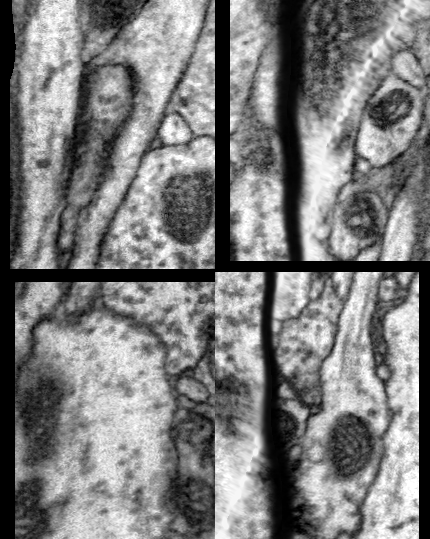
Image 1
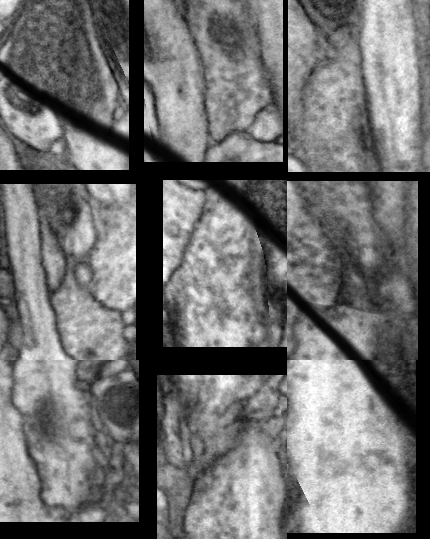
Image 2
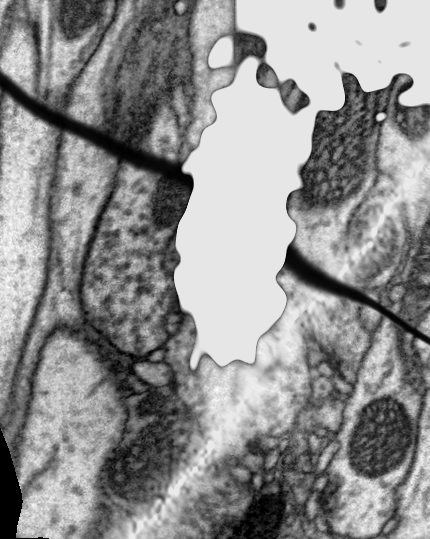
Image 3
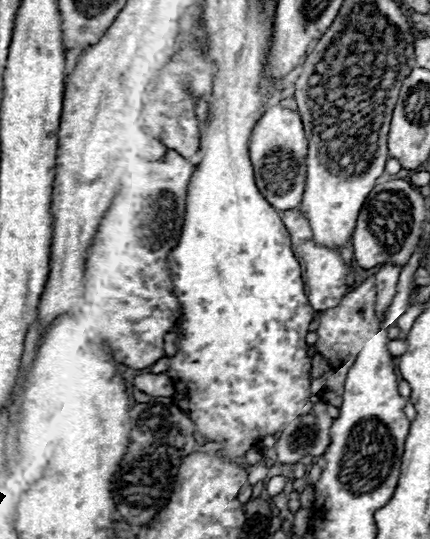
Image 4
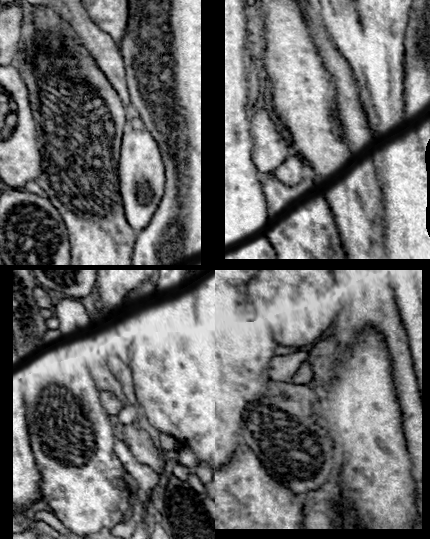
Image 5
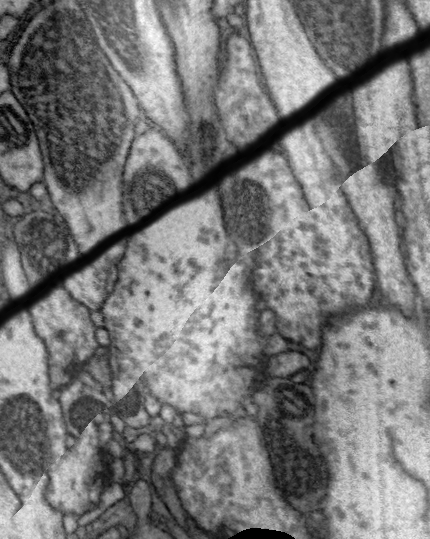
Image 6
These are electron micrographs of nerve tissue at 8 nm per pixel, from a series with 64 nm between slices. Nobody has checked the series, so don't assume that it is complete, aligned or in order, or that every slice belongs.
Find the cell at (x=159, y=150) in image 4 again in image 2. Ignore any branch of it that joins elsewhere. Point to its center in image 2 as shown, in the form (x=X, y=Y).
(x=271, y=123)

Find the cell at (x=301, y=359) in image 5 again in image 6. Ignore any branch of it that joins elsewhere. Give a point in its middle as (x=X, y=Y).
(x=289, y=363)

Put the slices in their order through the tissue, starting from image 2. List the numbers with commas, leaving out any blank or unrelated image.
2, 1, 6, 4, 3, 5

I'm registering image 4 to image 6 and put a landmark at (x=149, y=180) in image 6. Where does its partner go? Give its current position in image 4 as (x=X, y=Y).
(x=283, y=151)

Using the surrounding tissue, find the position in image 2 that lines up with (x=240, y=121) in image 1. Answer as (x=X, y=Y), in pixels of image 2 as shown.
(x=209, y=127)

